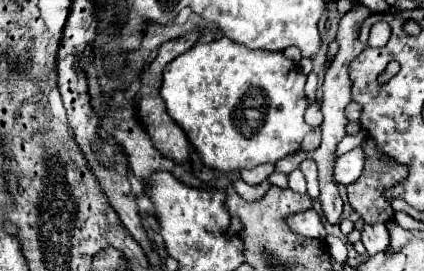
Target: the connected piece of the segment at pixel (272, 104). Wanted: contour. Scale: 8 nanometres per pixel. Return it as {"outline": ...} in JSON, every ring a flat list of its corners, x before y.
{"outline":[[223,36,213,42,197,42,193,48,171,60,163,70,161,98,165,100,169,116,185,130,205,166,221,172,239,172,267,162,275,164,277,160,297,152,303,138,315,130,303,120,307,108,303,88,305,74,297,70,283,52,249,50]]}

